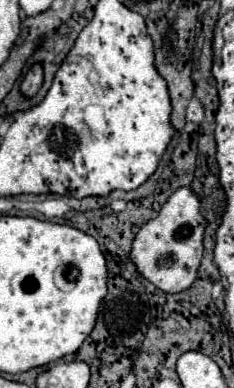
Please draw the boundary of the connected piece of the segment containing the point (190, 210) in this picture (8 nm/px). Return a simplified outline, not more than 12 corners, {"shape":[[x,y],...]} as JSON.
{"shape":[[177,189],[133,239],[131,261],[165,293],[191,287],[207,221]]}

